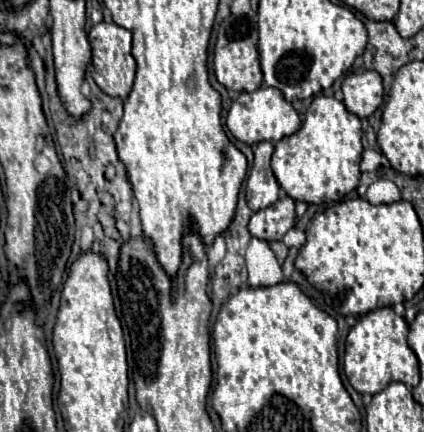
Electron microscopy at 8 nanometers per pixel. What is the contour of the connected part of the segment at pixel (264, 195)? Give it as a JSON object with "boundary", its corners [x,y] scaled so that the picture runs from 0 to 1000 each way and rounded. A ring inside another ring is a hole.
{"boundary":[[[608,329],[599,338],[599,380],[580,417],[580,468],[599,491],[632,481],[660,458],[660,426],[637,389],[644,352],[642,329]]]}

